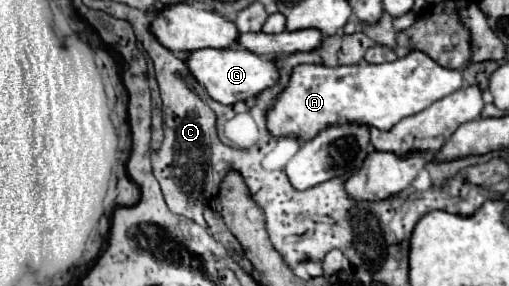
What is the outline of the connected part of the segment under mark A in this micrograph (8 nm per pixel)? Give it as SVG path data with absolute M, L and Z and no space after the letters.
M409 52L403 58L397 58L395 62L387 64L369 64L359 62L353 66L315 66L315 64L301 64L293 70L293 76L289 80L289 88L281 92L277 98L277 104L267 114L267 128L273 136L301 136L303 140L313 138L321 128L327 128L329 124L343 124L343 122L363 122L367 126L375 126L381 130L389 130L393 124L397 124L401 118L413 116L433 102L449 96L457 88L463 86L463 72L461 70L449 70L439 66L435 60L431 60L425 52Z

